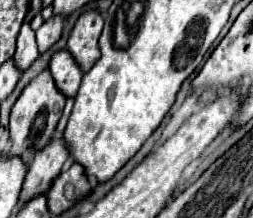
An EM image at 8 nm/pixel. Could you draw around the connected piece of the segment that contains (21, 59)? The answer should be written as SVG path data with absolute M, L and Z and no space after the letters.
M24 22L18 38L16 38L16 64L20 64L20 70L26 70L38 56L38 46L34 38L34 30L30 28L30 22Z

